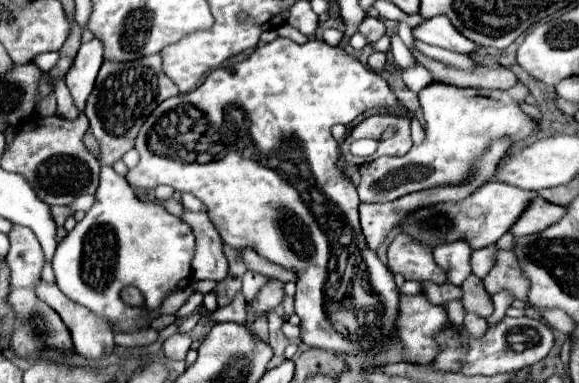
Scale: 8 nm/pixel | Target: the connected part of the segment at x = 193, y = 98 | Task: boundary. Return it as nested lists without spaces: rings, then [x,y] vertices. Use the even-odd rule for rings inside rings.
[[[276,38],[274,42],[258,46],[252,52],[252,56],[246,58],[244,62],[238,62],[238,64],[228,66],[228,68],[212,70],[208,74],[208,78],[196,90],[186,92],[186,94],[178,94],[178,96],[168,98],[162,104],[158,104],[156,110],[148,116],[148,120],[144,122],[144,126],[138,132],[134,148],[138,150],[140,160],[138,160],[138,166],[132,168],[126,174],[126,180],[134,188],[156,188],[160,184],[168,184],[176,192],[194,194],[196,198],[200,198],[204,202],[208,216],[210,216],[212,224],[216,224],[216,230],[220,232],[224,244],[234,246],[234,248],[252,246],[266,260],[280,264],[288,270],[294,270],[298,274],[298,282],[296,282],[298,290],[296,290],[294,296],[294,310],[300,316],[300,338],[302,338],[304,344],[314,346],[314,348],[334,350],[334,352],[356,352],[356,350],[374,348],[378,344],[378,340],[386,340],[394,330],[400,294],[398,294],[398,288],[394,284],[392,272],[364,244],[364,236],[360,232],[360,222],[358,222],[360,200],[358,200],[358,194],[356,194],[356,186],[350,178],[344,178],[340,174],[340,168],[336,166],[336,162],[340,158],[340,148],[338,148],[338,142],[332,138],[330,128],[334,124],[350,124],[358,114],[362,114],[366,110],[372,110],[372,108],[392,110],[396,106],[398,106],[398,100],[396,100],[394,92],[388,88],[386,80],[380,74],[376,74],[374,70],[366,68],[358,58],[350,56],[340,46],[330,46],[330,44],[318,42],[318,40],[308,40],[306,44],[296,44],[288,38]],[[186,106],[194,106],[200,112],[200,124],[196,120],[188,118],[186,110],[184,110]]]

